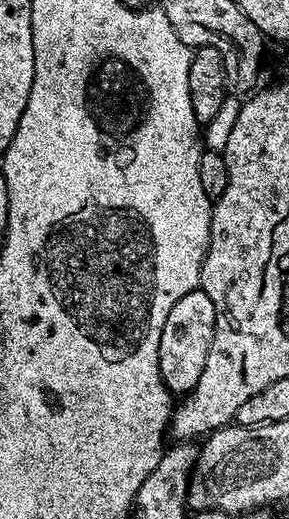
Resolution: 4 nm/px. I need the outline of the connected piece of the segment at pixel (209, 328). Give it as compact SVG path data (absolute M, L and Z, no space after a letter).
M198 288L190 291L190 295L182 295L182 299L170 307L158 347L160 374L169 393L187 395L195 389L198 379L202 379L202 367L206 367L206 355L210 351L215 330L214 303L210 303L210 295L206 295L203 289Z

